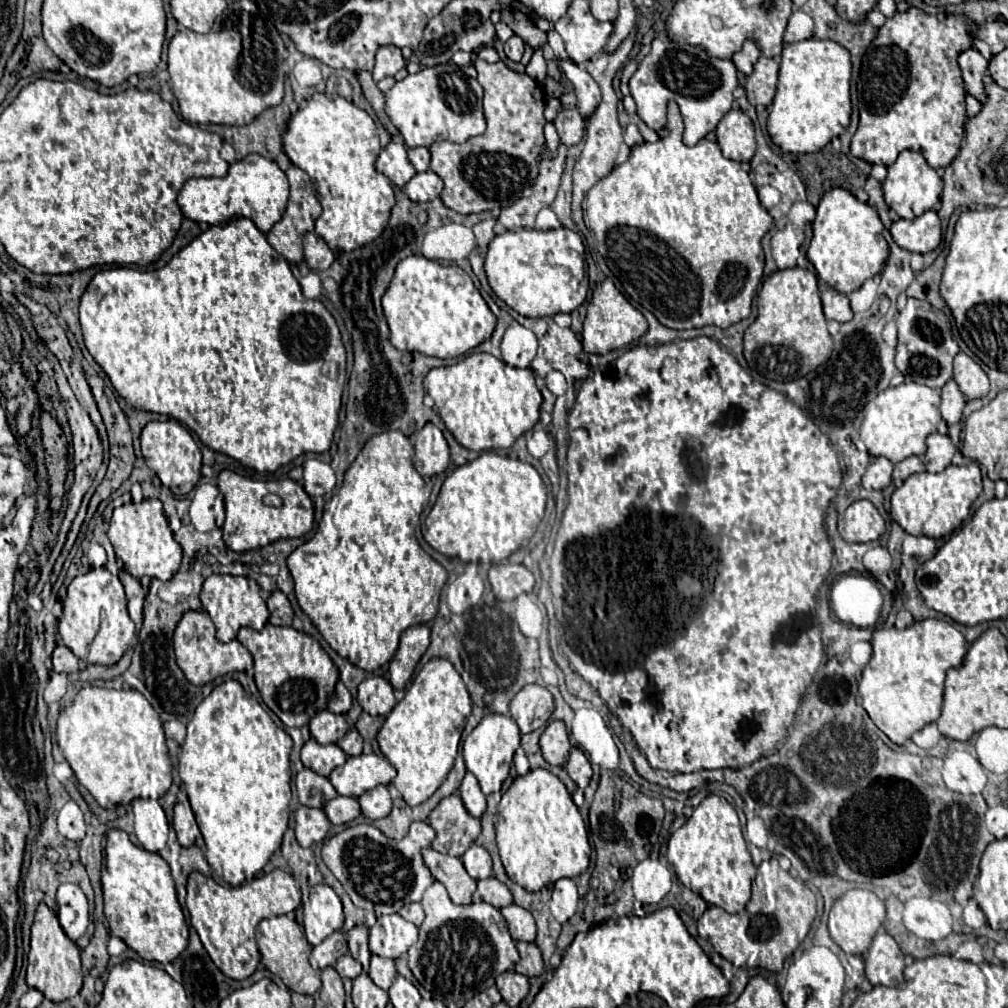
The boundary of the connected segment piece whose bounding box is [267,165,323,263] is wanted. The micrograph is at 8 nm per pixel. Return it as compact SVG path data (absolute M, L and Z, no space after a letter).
M291 165L287 171L287 179L291 183L291 195L289 195L289 203L287 203L287 211L285 215L281 217L279 223L273 225L273 229L267 233L267 241L271 243L271 247L275 247L287 261L293 261L293 263L301 263L303 261L303 247L301 247L301 239L307 231L313 231L313 225L315 225L315 219L321 215L321 205L317 201L317 195L315 195L315 189L309 181L309 175Z

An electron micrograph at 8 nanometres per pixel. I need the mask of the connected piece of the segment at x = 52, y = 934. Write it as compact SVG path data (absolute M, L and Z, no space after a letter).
M39 903L37 913L35 913L35 921L31 925L31 951L29 951L29 963L27 963L27 985L33 989L39 989L53 1003L75 997L83 985L79 947L67 937L67 933L63 931L63 927L57 921L57 915L45 903Z

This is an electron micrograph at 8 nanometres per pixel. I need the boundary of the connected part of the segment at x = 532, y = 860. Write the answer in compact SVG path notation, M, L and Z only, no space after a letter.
M545 769L517 777L501 797L496 823L496 843L507 877L529 893L555 881L585 873L589 867L588 829L565 785Z

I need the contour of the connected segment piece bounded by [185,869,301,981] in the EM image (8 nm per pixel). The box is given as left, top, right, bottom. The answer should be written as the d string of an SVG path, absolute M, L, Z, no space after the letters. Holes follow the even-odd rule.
M273 869L271 873L265 873L253 879L251 883L237 887L219 885L211 877L193 871L189 875L185 903L191 915L191 925L199 933L201 943L207 949L213 963L223 971L223 975L241 981L253 975L261 961L261 955L255 943L255 929L259 921L273 915L285 915L295 911L301 905L301 889L297 887L295 879L281 869ZM239 945L243 945L251 955L247 963L239 963L235 959L235 947Z

